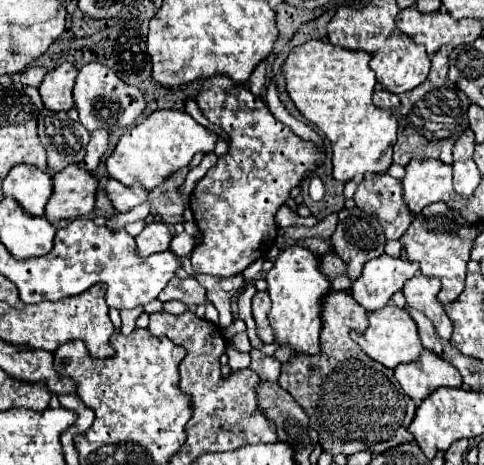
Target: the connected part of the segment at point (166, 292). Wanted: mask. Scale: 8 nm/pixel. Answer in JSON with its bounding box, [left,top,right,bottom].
[158,278,206,306]

